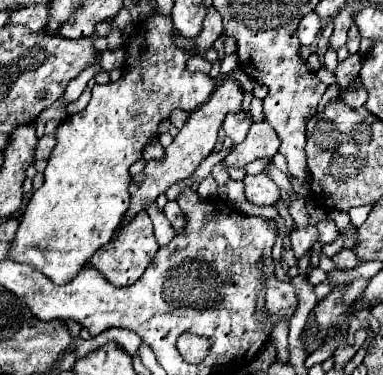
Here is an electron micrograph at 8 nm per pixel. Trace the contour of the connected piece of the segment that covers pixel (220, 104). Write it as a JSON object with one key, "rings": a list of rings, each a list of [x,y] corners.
{"rings":[[[227,78],[223,80],[215,92],[211,94],[211,98],[201,106],[197,108],[195,112],[191,112],[191,116],[187,118],[185,126],[179,130],[179,134],[175,136],[175,140],[165,148],[165,156],[161,160],[149,160],[143,168],[141,174],[133,176],[131,178],[131,184],[129,184],[129,192],[131,192],[131,204],[129,204],[129,210],[125,212],[123,216],[123,222],[119,224],[117,232],[127,224],[131,222],[133,216],[137,216],[141,210],[145,210],[149,204],[153,204],[157,200],[159,194],[165,194],[169,186],[173,186],[175,182],[179,180],[185,180],[189,178],[197,166],[213,152],[215,148],[215,142],[217,142],[217,132],[223,124],[223,118],[229,114],[229,112],[239,112],[241,110],[241,100],[243,100],[243,90],[239,86],[237,80],[233,78]]]}

